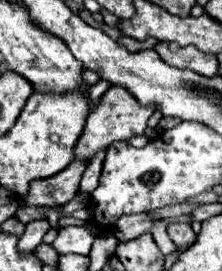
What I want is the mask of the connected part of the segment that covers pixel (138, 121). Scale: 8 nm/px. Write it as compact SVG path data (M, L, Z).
M111 87L101 97L97 107L91 109L91 113L87 117L87 123L85 123L85 129L83 129L81 137L79 137L79 141L75 143L75 159L89 163L99 151L107 149L111 143L127 141L127 139L131 139L135 135L143 135L145 129L147 129L147 119L153 115L153 111L155 109L143 107L135 99L131 99L131 93L127 93L125 89Z

